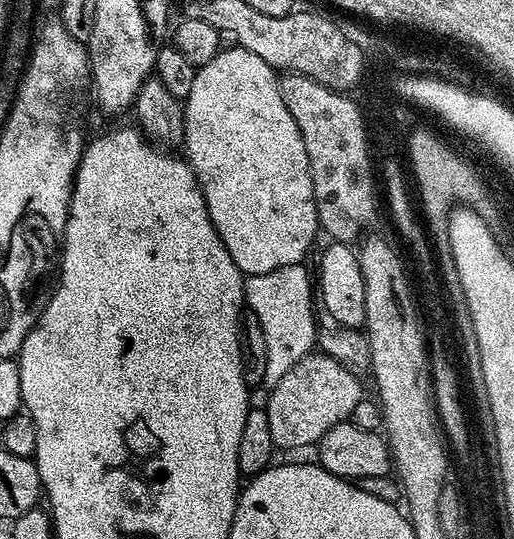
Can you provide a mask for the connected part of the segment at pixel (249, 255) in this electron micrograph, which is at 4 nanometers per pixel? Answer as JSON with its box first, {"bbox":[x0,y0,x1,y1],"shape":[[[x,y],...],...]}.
{"bbox":[183,47,319,277],"shape":[[[222,47],[211,59],[211,63],[200,66],[195,75],[195,83],[191,83],[191,91],[183,99],[185,111],[185,139],[183,142],[184,156],[187,158],[190,167],[197,175],[197,182],[201,188],[203,199],[207,203],[207,211],[211,215],[211,223],[223,239],[223,247],[231,255],[235,267],[243,275],[254,277],[255,275],[267,275],[267,271],[275,271],[279,267],[291,267],[302,264],[309,253],[309,248],[313,245],[313,240],[319,234],[319,222],[317,219],[317,204],[313,194],[313,180],[311,179],[311,167],[307,159],[307,147],[303,147],[303,135],[299,135],[299,127],[295,119],[291,119],[291,111],[283,103],[281,94],[281,82],[278,70],[273,69],[259,55],[251,55],[251,51],[240,47]]]}

